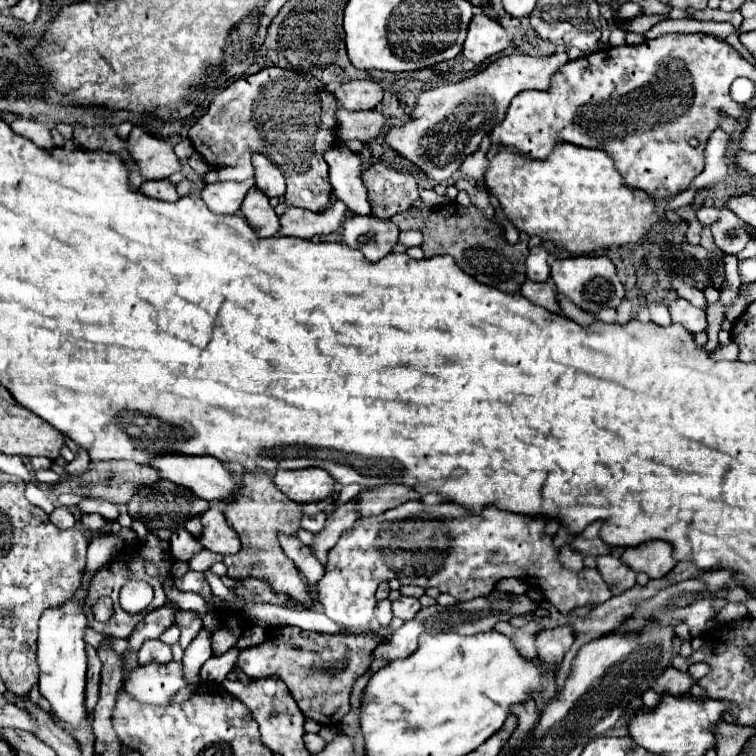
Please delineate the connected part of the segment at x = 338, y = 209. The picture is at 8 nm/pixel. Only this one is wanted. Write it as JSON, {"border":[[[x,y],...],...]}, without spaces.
{"border":[[[334,201],[322,213],[312,213],[298,207],[288,207],[288,211],[280,217],[280,235],[310,239],[314,235],[330,235],[344,221],[348,207],[342,201]]]}

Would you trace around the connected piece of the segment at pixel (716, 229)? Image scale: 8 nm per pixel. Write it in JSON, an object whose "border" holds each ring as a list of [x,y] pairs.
{"border":[[[728,207],[720,209],[720,219],[712,225],[712,235],[716,247],[730,255],[740,253],[752,239],[748,225],[742,219],[738,219]]]}

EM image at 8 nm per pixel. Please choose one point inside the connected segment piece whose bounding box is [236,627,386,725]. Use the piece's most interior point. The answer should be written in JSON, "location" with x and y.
{"location":[319,669]}

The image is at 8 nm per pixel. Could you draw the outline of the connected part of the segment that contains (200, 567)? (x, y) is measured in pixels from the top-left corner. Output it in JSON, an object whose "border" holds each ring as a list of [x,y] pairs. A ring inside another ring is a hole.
{"border":[[[202,549],[198,555],[194,555],[190,561],[188,561],[188,569],[192,569],[192,571],[206,571],[212,563],[216,563],[216,561],[222,561],[222,557],[220,555],[216,555],[216,553],[210,553],[210,551],[206,551],[206,549]]]}

